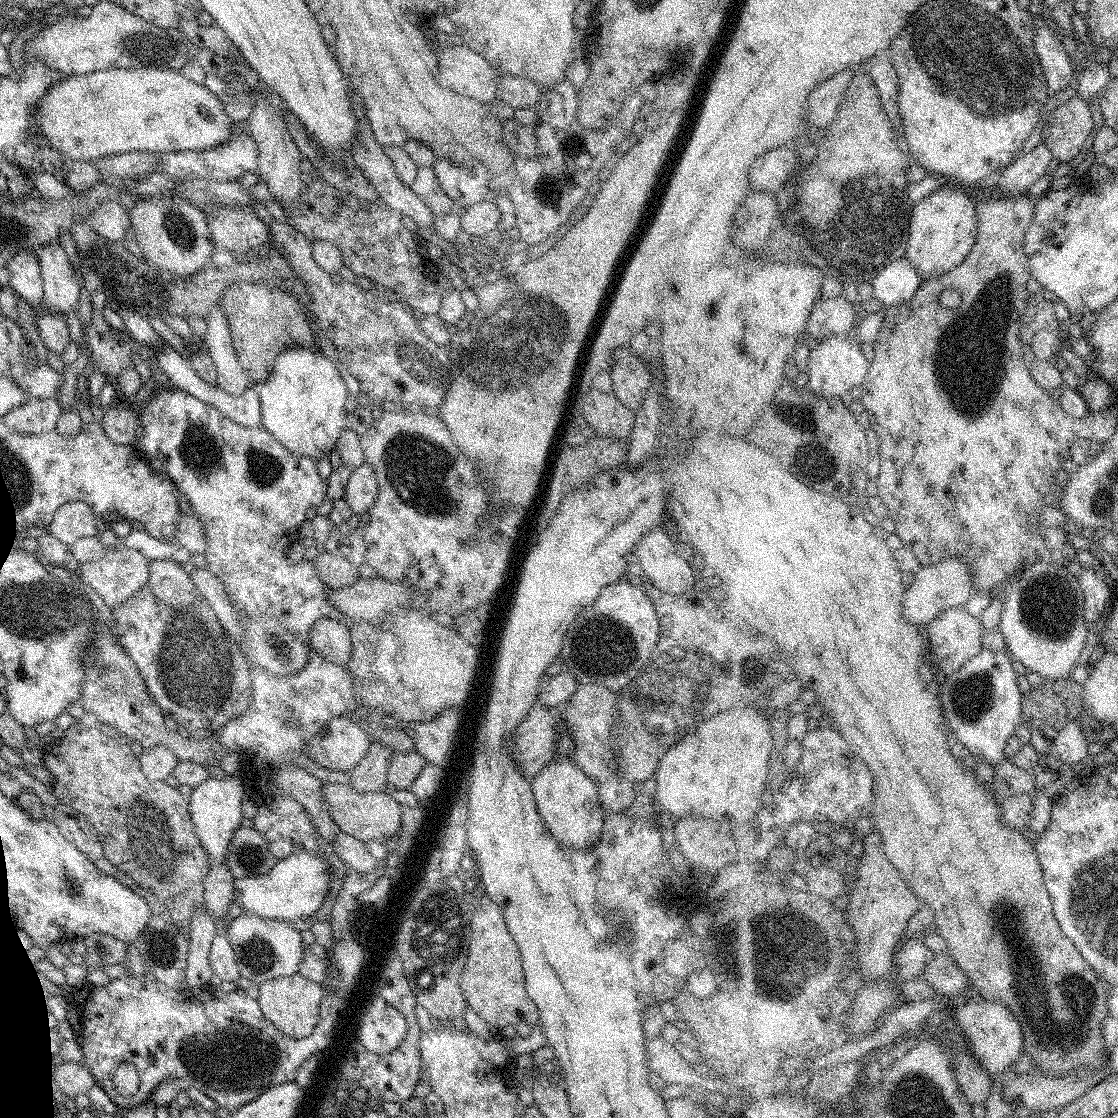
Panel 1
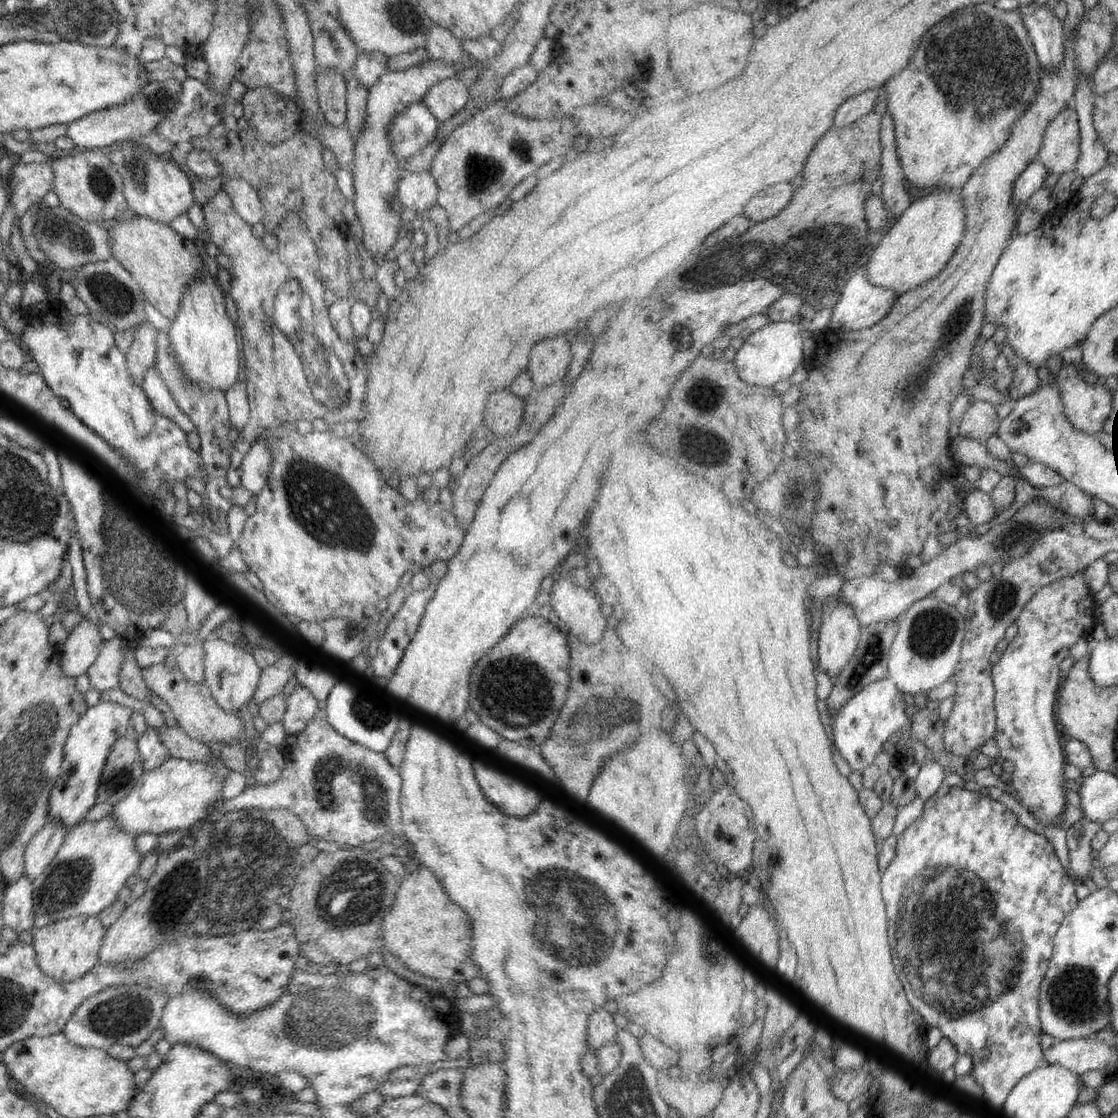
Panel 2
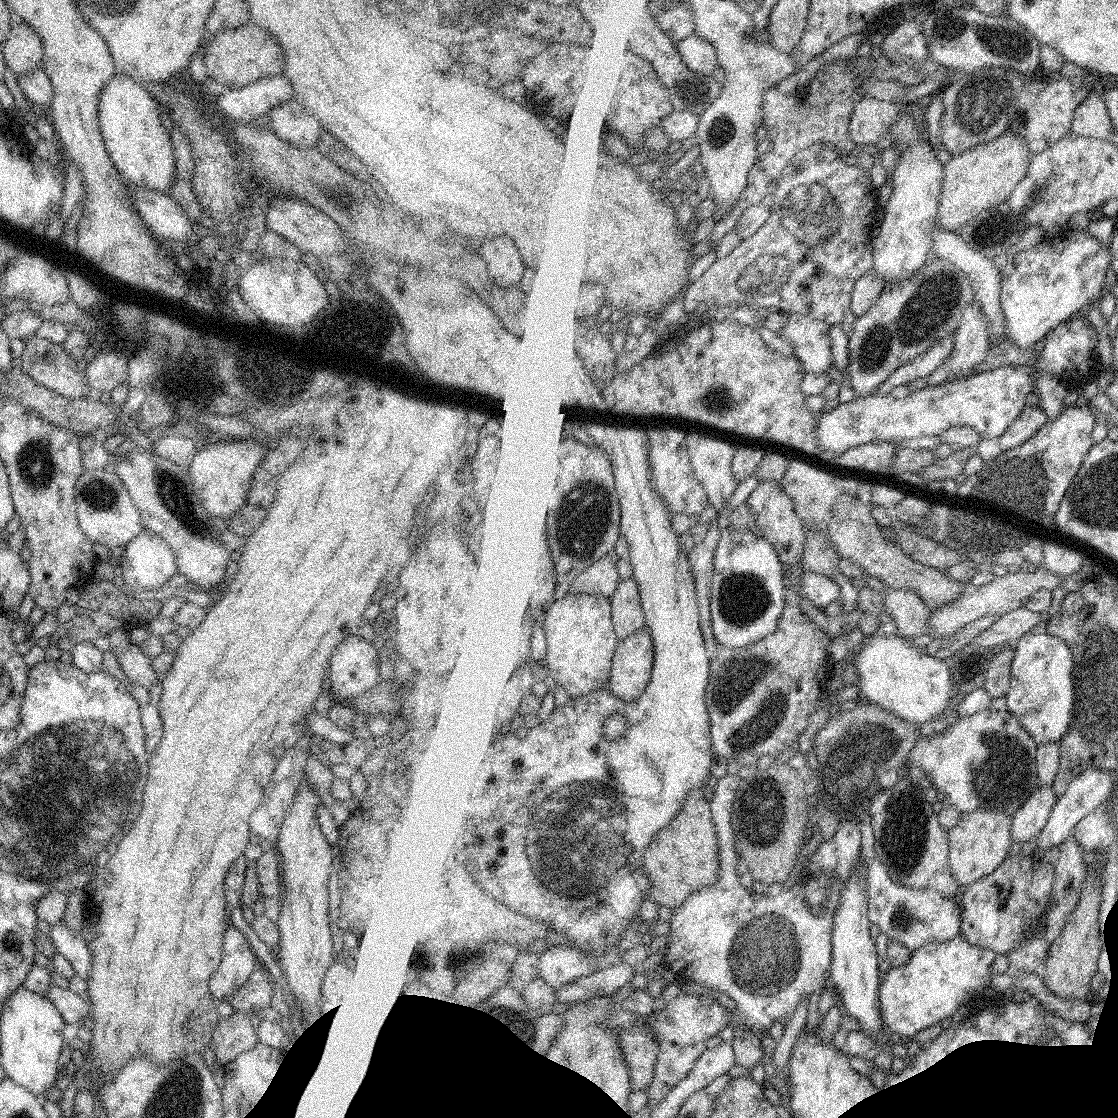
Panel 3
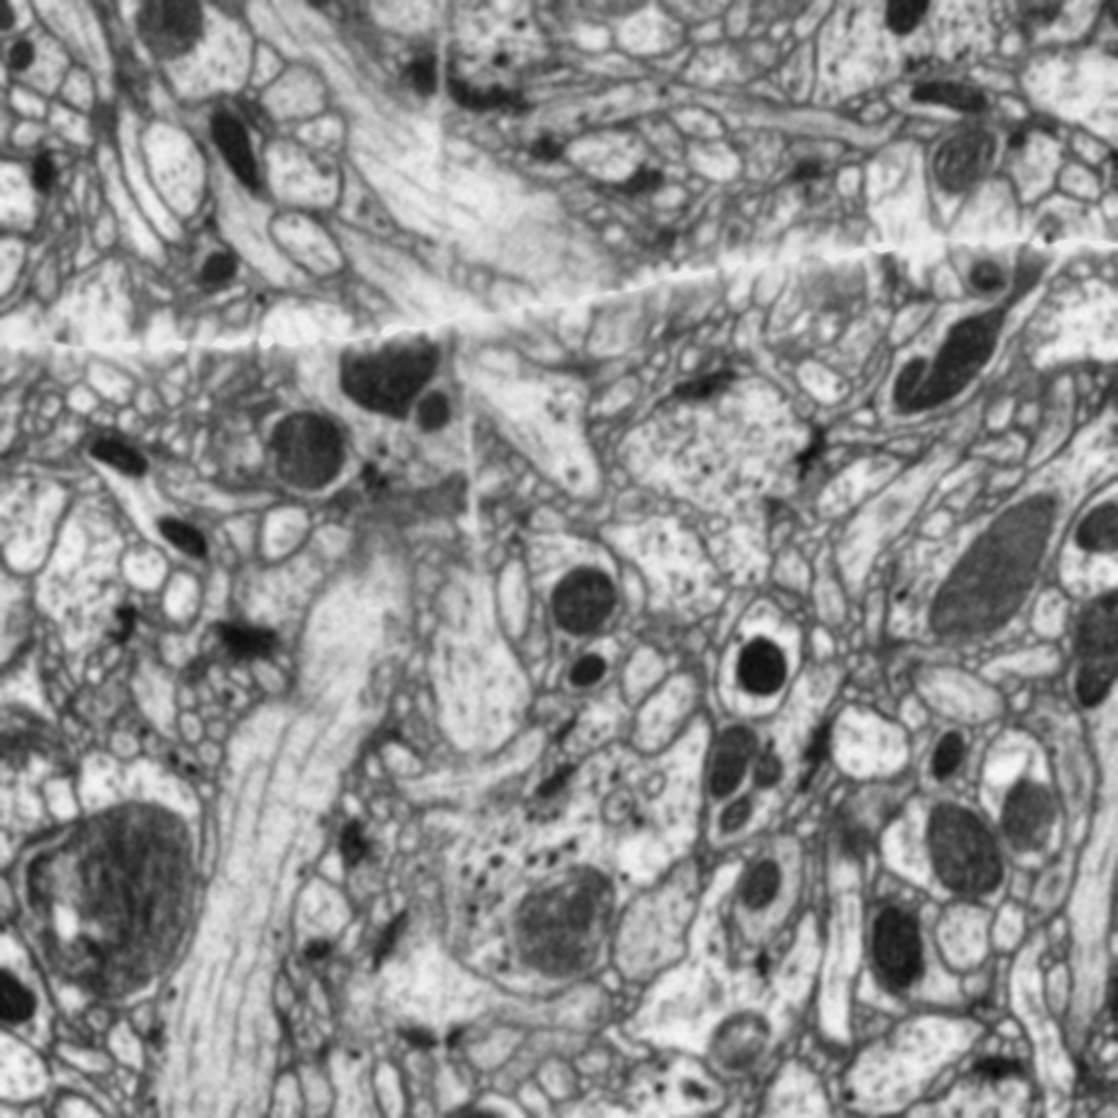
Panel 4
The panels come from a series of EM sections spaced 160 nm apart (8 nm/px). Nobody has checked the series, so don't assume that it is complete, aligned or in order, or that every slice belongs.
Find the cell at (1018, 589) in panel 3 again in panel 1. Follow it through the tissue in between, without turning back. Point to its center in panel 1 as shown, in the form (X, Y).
(368, 818)

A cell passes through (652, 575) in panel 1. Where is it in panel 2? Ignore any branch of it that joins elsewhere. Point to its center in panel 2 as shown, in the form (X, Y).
(579, 612)

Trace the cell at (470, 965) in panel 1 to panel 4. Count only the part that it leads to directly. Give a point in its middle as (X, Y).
(652, 934)

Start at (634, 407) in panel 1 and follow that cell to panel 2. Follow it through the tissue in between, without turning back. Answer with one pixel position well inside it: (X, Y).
(547, 361)

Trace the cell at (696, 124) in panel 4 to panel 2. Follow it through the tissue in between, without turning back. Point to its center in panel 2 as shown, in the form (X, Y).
(409, 130)

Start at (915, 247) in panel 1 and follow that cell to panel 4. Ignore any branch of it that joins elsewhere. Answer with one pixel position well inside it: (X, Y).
(177, 169)

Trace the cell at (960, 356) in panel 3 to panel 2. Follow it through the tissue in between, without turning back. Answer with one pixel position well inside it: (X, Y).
(139, 356)

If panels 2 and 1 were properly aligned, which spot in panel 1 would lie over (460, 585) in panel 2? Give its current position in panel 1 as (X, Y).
(557, 542)

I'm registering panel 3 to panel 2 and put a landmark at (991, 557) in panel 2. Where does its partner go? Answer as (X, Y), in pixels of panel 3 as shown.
(38, 418)

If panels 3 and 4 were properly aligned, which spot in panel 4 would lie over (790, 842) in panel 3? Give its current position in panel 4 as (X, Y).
(780, 926)

